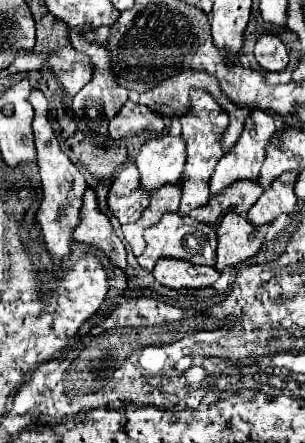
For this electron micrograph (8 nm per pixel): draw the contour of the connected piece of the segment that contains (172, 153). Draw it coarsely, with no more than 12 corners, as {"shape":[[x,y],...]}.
{"shape":[[145,140],[135,160],[143,188],[177,184],[185,140]]}

